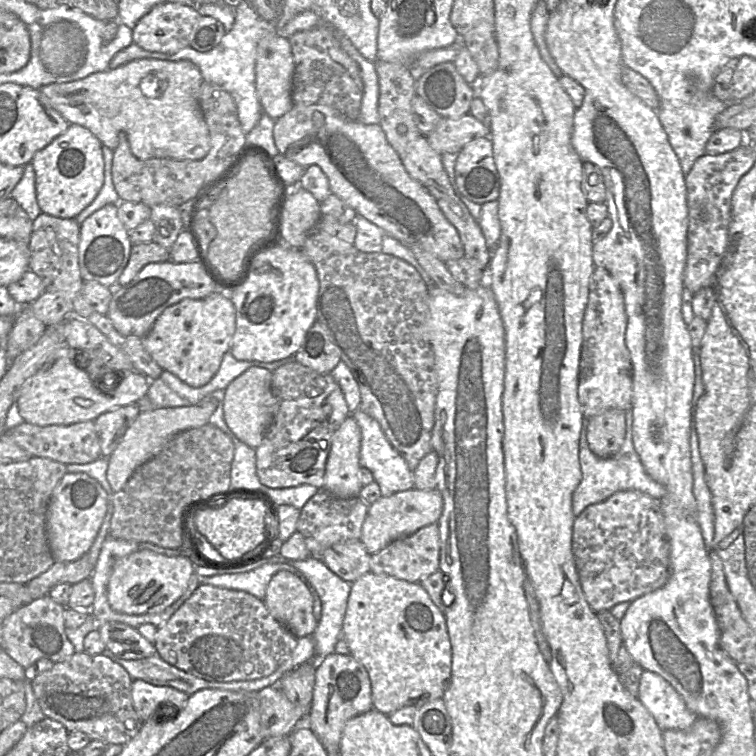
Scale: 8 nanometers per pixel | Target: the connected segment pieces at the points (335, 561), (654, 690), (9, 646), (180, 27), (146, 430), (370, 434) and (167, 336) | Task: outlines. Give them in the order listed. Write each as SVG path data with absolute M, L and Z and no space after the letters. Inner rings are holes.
M351 539L326 548L321 561L341 579L352 583L370 571L370 557L359 539Z
M643 670L638 699L655 719L662 731L686 730L698 717L691 712L680 694L660 675Z
M47 595L24 605L1 621L1 649L23 668L40 659L54 663L69 659L76 651L65 633L65 608Z
M166 2L153 7L132 29L133 43L149 52L173 54L190 46L191 34L200 15L192 6Z
M199 405L157 408L152 411L140 412L108 457L106 478L113 493L120 491L135 469L157 455L170 438L181 431L210 423L210 416L211 414L208 414Z
M357 409L352 416L359 425L361 432L361 445L359 452L360 467L367 468L374 481L380 488L381 496L388 497L396 492L414 487L413 473L404 458L393 448L386 439L380 424L362 409Z
M219 289L204 299L186 298L164 310L156 319L150 331L143 337L146 351L163 371L177 376L187 385L198 388L211 381L220 368L223 357L231 348L236 331L236 309L228 289Z

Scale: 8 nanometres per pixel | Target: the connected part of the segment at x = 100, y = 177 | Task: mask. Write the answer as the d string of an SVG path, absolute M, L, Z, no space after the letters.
M70 124L68 129L56 137L45 148L35 153L31 164L35 171L35 185L37 203L42 213L62 219L75 219L87 206L89 206L98 195L104 183L104 157L102 151L102 143L99 139L85 127L78 124Z

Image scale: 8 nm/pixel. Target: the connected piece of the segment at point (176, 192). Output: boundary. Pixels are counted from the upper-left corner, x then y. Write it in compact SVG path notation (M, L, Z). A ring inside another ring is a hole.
M203 81L198 101L210 136L210 150L201 160L164 158L139 160L132 154L126 134L119 134L119 144L112 161L112 178L121 201L143 203L149 207L159 204L178 207L191 201L205 182L216 177L230 163L246 142L233 97L219 85Z

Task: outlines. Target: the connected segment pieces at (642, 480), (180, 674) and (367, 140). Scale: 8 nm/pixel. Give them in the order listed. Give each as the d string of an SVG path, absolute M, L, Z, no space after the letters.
M631 409L625 411L625 414L626 432L624 442L620 450L614 456L608 458L599 458L589 449L587 442L588 420L583 419L579 440L579 461L582 478L572 495L572 512L574 517L580 515L588 506L603 502L619 491L637 490L658 500L666 494L665 488L651 478L643 467L633 446L633 416Z
M107 648L104 656L121 665L133 680L143 680L154 686L169 686L189 696L198 687L210 687L211 682L184 672L164 661L157 653L139 660L126 660L116 656Z
M294 104L289 112L275 121L273 136L280 154L303 168L319 166L328 178L331 192L357 214L384 230L386 235L399 240L408 248L429 252L444 263L464 257L457 229L445 217L430 192L408 174L379 124L365 125L349 120L326 105Z

